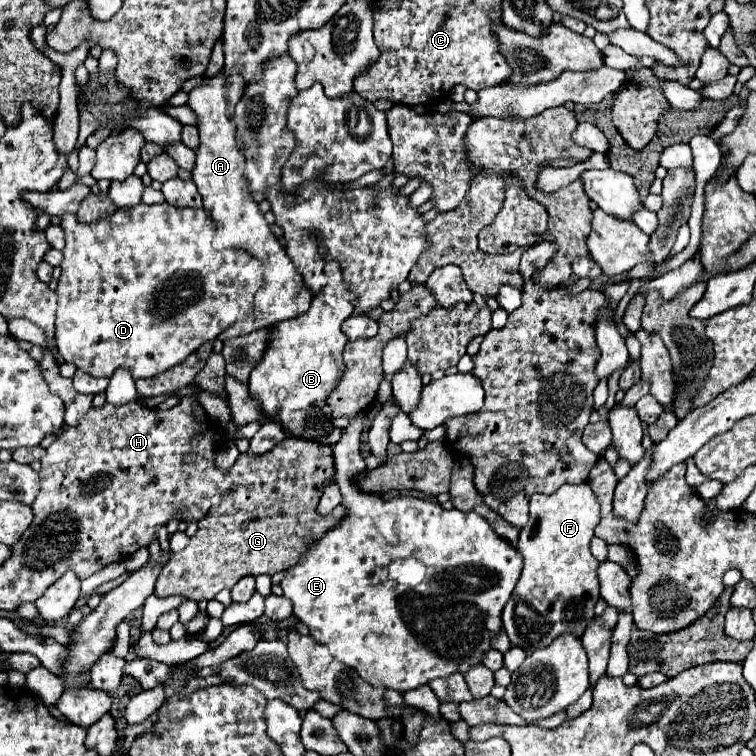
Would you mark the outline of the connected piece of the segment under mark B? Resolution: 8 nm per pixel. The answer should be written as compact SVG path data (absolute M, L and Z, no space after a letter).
M327 255L325 259L325 273L329 275L327 285L313 297L307 313L281 321L273 329L277 335L273 335L265 359L249 377L249 393L261 413L269 421L279 423L289 437L303 437L315 443L325 443L325 437L335 429L327 397L335 391L345 371L341 353L349 339L341 331L341 323L353 315L353 305L343 297L345 287L339 263L333 263Z

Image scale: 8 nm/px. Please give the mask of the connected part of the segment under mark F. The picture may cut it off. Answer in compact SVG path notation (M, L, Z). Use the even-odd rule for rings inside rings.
M589 483L563 485L553 495L535 493L529 507L529 523L521 529L517 541L525 567L513 599L509 599L503 611L503 627L511 645L527 653L551 645L563 633L581 637L593 621L593 607L599 601L599 561L589 551L593 529L599 523L599 503Z

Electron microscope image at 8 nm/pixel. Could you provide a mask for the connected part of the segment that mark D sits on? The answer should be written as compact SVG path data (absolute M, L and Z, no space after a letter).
M141 203L133 211L115 211L113 215L99 219L97 223L89 223L89 225L77 223L75 215L61 215L61 227L65 231L67 243L63 249L65 257L61 261L63 273L57 281L59 283L57 285L59 301L57 301L57 319L55 319L57 349L67 363L73 363L77 369L81 369L93 377L111 377L115 373L115 369L119 369L119 367L127 367L131 371L133 379L159 375L159 373L171 369L173 365L185 361L189 357L189 353L197 351L203 343L217 339L217 335L221 331L231 327L239 317L245 317L245 315L249 315L249 311L253 311L253 295L255 295L257 287L261 287L263 267L249 253L235 251L235 249L225 249L225 251L213 249L211 241L215 237L215 227L203 209L177 209L169 203L161 203L161 205Z

